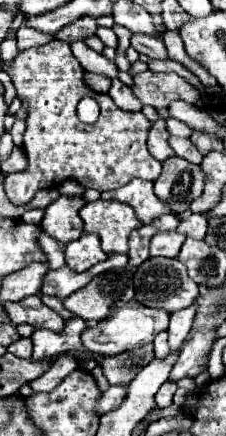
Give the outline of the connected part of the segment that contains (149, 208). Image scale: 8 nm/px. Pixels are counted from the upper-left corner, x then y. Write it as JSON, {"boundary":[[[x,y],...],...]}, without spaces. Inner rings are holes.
{"boundary":[[[132,178],[126,186],[118,190],[102,192],[102,198],[120,200],[120,202],[130,204],[134,212],[138,214],[138,218],[142,220],[142,224],[150,224],[154,218],[170,212],[170,208],[162,200],[158,200],[158,196],[154,194],[152,182],[142,180],[142,178]]]}

